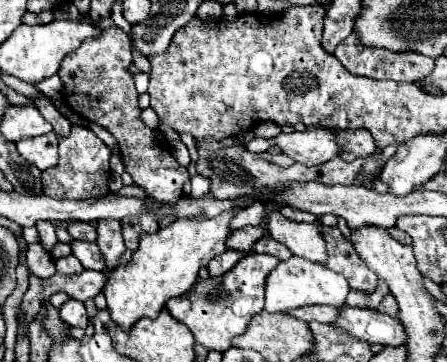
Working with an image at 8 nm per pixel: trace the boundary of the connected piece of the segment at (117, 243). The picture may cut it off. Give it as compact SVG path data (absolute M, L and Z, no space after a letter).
M100 219L96 221L96 231L98 231L96 243L102 249L102 255L110 271L118 265L120 255L126 251L124 241L122 241L122 225L118 219Z

